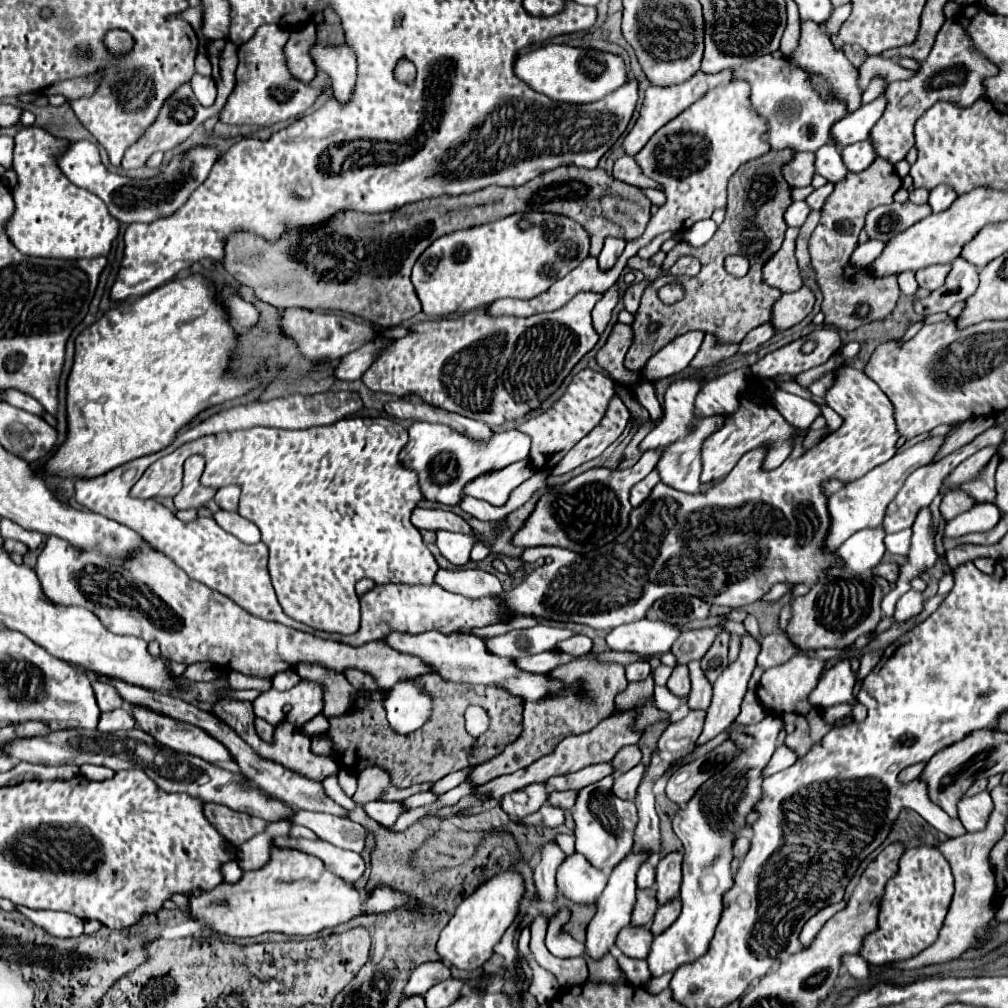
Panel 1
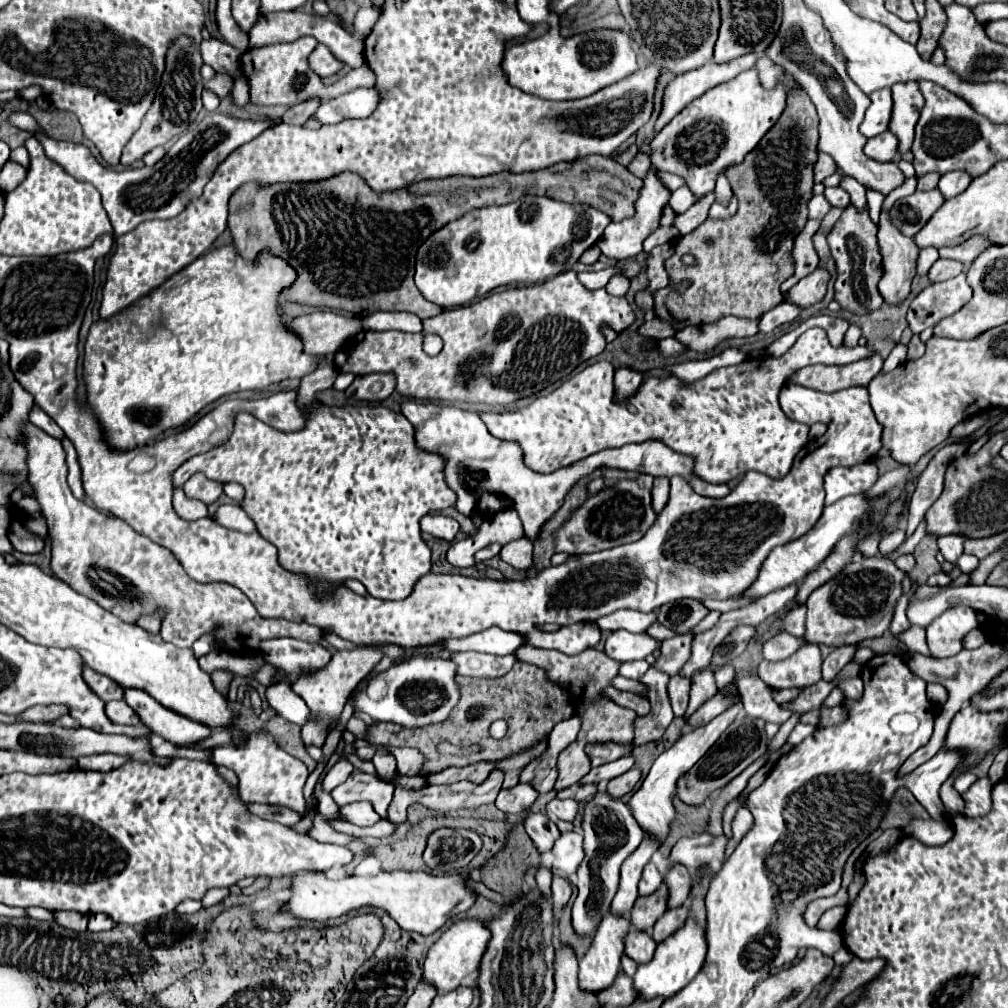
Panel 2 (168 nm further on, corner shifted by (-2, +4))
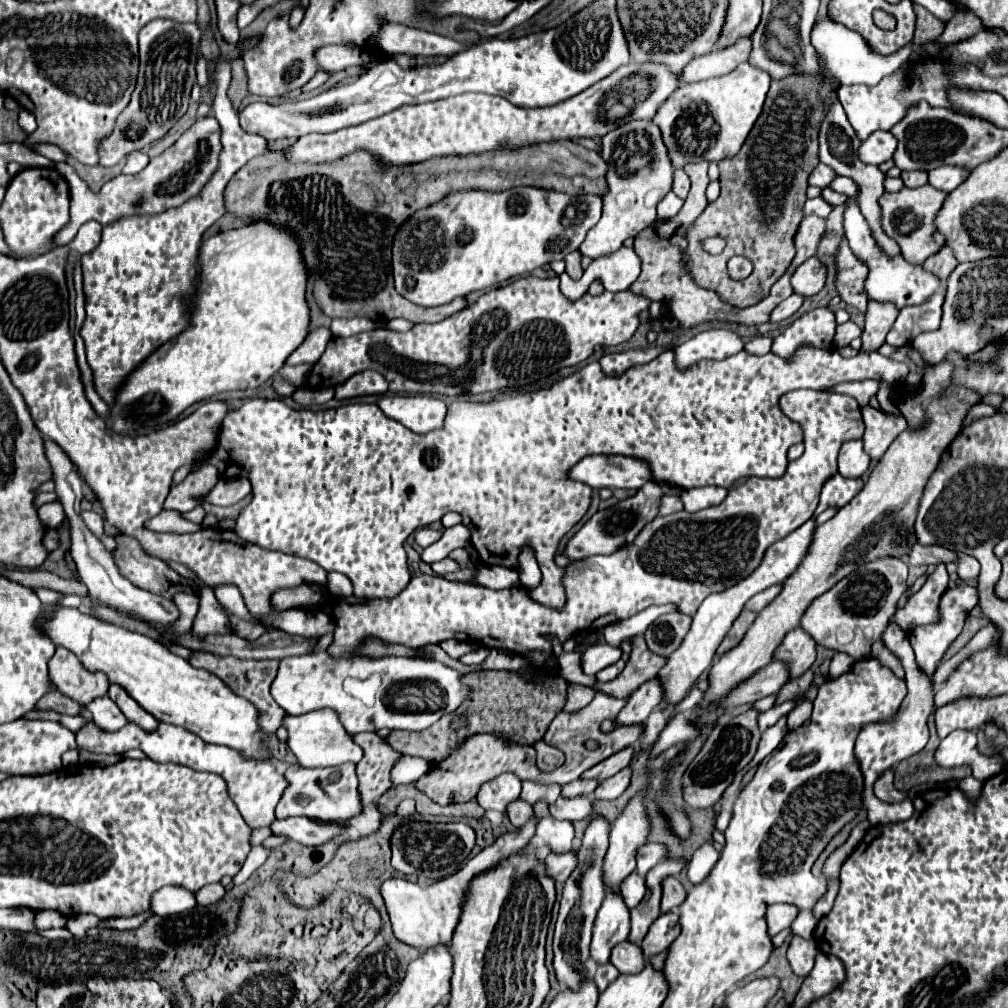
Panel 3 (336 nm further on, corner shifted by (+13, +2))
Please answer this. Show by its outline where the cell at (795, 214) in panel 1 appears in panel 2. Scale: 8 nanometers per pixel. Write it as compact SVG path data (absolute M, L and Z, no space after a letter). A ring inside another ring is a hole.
M814 196L810 202L808 202L808 210L810 210L810 218L824 218L826 212L830 210L830 202L824 198L824 196Z

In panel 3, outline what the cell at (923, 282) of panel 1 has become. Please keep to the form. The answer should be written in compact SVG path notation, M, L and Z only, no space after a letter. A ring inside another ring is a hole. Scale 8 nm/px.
M941 248L941 252L937 252L935 256L931 256L931 258L927 258L925 260L925 264L923 264L923 268L927 270L927 272L931 272L931 274L935 274L939 280L943 280L943 284L947 282L947 278L949 278L949 274L955 270L955 266L957 266L959 262L955 260L955 256L953 256L953 252L949 252L949 248Z

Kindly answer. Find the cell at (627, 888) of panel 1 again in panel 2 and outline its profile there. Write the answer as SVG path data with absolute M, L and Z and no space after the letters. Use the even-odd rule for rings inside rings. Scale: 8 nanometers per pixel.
M604 916L600 922L592 946L580 960L578 982L580 990L588 994L598 994L612 986L620 972L620 956L624 952L624 936L630 928L628 918Z

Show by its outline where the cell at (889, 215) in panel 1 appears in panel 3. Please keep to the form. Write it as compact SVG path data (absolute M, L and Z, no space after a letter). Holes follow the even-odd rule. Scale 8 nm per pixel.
M925 184L921 188L903 188L895 194L885 192L881 196L879 204L883 210L883 228L901 246L905 260L915 262L915 264L923 264L929 256L933 256L941 250L941 247L933 242L933 234L935 234L933 218L939 212L945 196L947 196L945 192L935 190L931 184Z

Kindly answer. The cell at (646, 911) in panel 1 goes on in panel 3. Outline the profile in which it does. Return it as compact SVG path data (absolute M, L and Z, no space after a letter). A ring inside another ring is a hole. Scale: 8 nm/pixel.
M675 858L675 860L665 860L649 870L649 874L645 878L645 882L647 882L645 900L641 900L641 904L637 904L637 908L631 910L631 932L629 932L631 942L641 944L649 926L659 918L659 914L661 914L659 900L661 900L663 878L669 874L675 874L675 872L679 874L687 864L689 864L689 860Z

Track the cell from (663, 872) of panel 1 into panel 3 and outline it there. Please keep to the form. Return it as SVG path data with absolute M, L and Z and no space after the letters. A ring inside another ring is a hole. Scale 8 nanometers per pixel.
M667 876L663 880L663 898L661 898L661 912L671 912L675 910L679 904L683 904L687 892L683 888L683 884L673 878L673 876Z

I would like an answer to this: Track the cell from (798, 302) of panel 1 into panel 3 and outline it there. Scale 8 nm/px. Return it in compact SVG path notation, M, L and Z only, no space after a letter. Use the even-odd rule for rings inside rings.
M815 256L803 262L791 276L793 292L803 298L817 294L823 288L823 284L825 284L825 266Z

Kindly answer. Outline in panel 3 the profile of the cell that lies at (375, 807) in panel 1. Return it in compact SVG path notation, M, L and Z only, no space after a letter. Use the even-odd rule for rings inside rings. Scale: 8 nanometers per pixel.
M295 816L289 820L275 820L271 824L273 834L283 834L303 846L321 846L337 838L345 826L333 820L317 820L309 816Z

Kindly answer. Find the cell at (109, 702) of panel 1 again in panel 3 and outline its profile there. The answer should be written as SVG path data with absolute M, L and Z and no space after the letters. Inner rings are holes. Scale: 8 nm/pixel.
M61 646L56 647L53 660L49 660L49 674L53 676L57 690L81 706L87 706L95 698L105 696L109 688L105 676L85 672L77 656Z

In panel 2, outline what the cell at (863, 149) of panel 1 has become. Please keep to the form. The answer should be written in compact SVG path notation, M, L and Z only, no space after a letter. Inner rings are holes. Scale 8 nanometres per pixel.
M888 130L876 138L870 138L864 152L878 162L892 162L898 158L898 138Z

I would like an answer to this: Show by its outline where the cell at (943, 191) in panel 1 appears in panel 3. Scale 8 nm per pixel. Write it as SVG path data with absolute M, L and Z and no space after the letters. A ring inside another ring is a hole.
M943 166L929 172L929 184L941 192L951 192L961 182L965 182L967 176L969 176L969 170L963 170L957 166Z

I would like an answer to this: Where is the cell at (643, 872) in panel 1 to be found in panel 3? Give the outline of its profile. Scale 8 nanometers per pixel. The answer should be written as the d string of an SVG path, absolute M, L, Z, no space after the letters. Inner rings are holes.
M637 872L629 874L625 882L621 882L621 894L623 894L623 900L629 908L635 908L643 896L647 892L647 886L645 886L645 878L641 878Z

